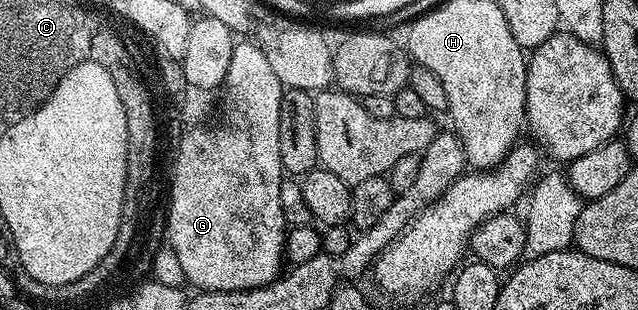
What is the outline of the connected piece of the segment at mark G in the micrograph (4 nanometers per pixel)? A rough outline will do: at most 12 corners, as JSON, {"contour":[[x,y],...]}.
{"contour":[[237,43],[222,127],[192,129],[172,234],[193,289],[286,264],[286,88]]}

